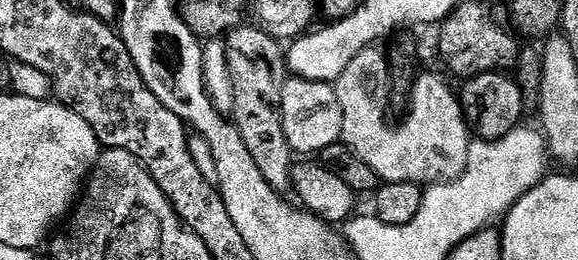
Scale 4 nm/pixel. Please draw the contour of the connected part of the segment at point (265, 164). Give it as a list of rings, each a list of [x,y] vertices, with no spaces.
[[[240,25],[230,31],[225,43],[235,103],[231,117],[264,179],[272,188],[285,193],[292,188],[293,150],[282,127],[279,79],[277,83],[277,70],[283,67],[283,47],[269,36],[272,34],[268,30],[247,26]]]

